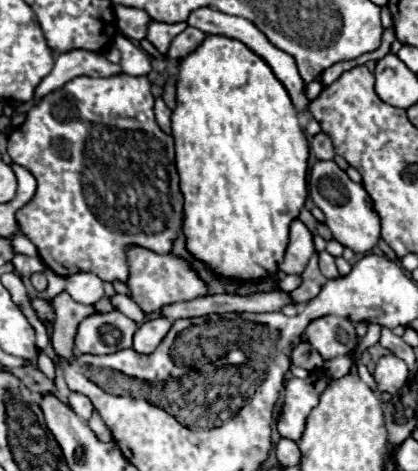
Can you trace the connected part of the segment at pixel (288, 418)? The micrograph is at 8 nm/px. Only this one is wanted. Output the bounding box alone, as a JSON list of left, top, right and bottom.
[276,369,330,441]

